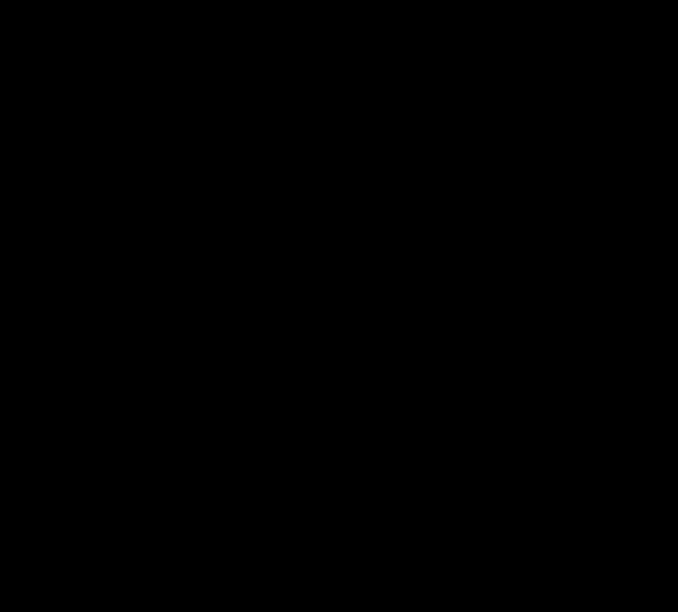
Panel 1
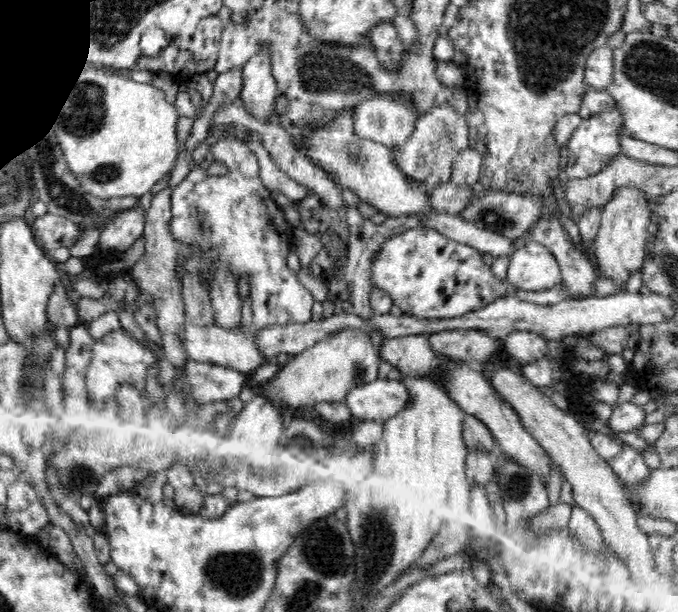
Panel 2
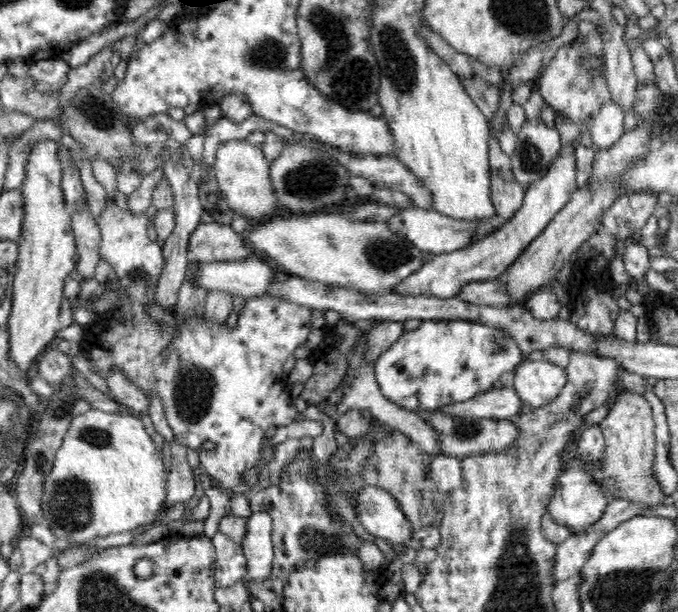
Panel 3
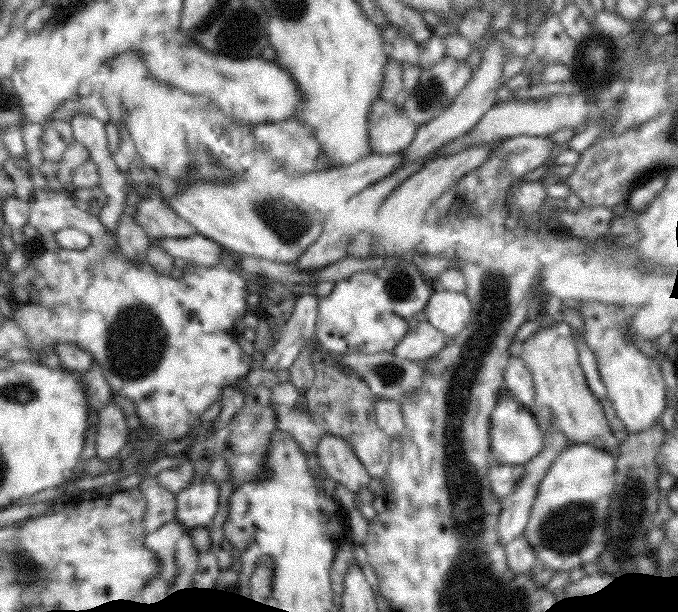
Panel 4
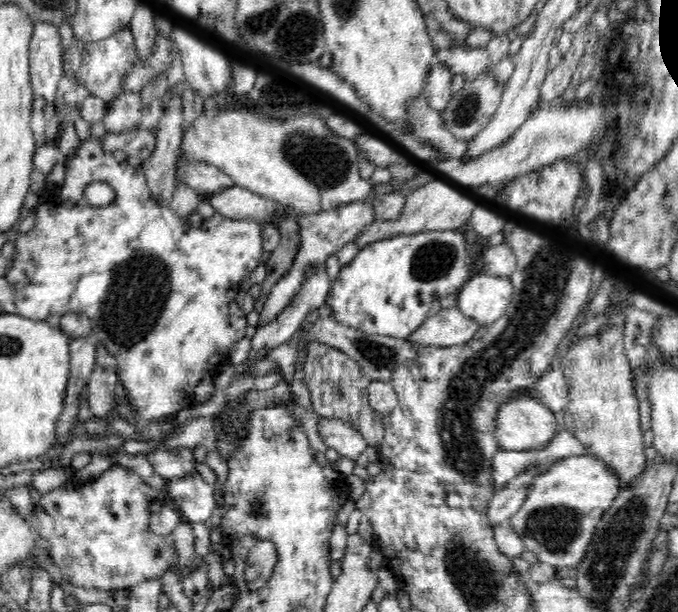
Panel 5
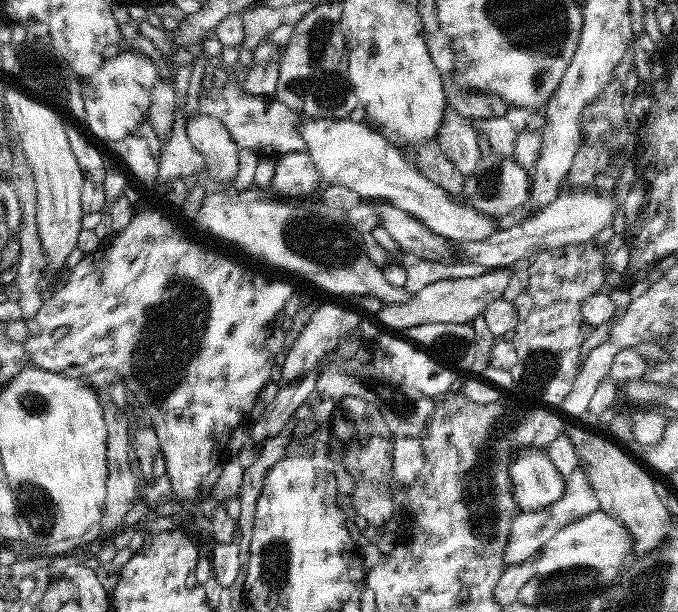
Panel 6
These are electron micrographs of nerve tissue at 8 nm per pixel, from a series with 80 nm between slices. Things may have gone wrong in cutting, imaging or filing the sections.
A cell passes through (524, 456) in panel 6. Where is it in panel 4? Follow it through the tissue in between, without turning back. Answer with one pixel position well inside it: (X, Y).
(515, 435)

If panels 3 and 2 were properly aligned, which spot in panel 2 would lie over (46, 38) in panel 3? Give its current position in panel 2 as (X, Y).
(22, 557)

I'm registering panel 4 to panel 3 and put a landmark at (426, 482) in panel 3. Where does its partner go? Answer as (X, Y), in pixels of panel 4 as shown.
(374, 429)

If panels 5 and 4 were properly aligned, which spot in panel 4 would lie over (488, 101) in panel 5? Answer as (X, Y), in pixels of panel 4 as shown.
(446, 88)

